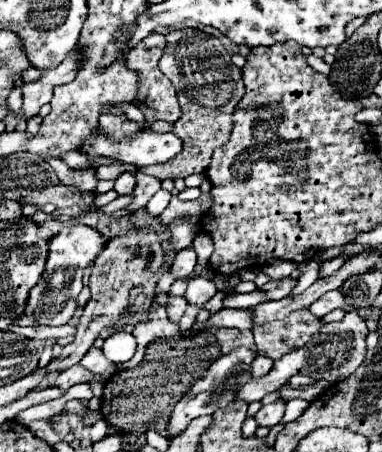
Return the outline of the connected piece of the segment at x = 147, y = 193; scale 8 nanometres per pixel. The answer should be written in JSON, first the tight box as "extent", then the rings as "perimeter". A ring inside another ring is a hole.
{"extent":[110,173,160,218],"perimeter":[[[136,173],[136,189],[134,189],[134,199],[128,207],[118,210],[110,214],[111,218],[121,218],[128,214],[146,207],[146,203],[150,201],[150,197],[160,189],[160,181],[154,179],[154,177],[148,177],[148,175],[142,175],[142,173]]]}

